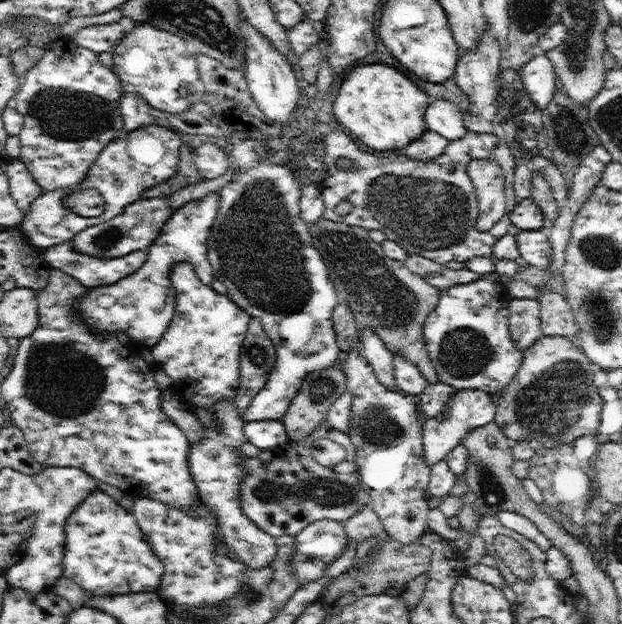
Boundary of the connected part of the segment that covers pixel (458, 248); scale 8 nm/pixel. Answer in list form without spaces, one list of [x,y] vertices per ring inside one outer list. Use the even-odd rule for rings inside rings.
[[[333,130],[323,141],[327,178],[322,181],[320,189],[326,219],[337,220],[350,227],[363,227],[367,232],[382,230],[385,240],[397,242],[409,255],[424,256],[442,265],[451,260],[467,262],[476,256],[492,257],[493,246],[508,233],[512,224],[509,212],[520,201],[513,185],[516,158],[507,144],[495,134],[467,131],[463,140],[453,140],[441,156],[428,161],[413,160],[401,152],[365,152],[341,130]],[[339,158],[353,161],[353,170],[341,170],[337,166]],[[475,159],[497,162],[506,178],[508,210],[487,232],[476,229],[478,198],[467,171],[469,162]],[[344,200],[351,202],[351,210],[343,216],[337,215],[335,207]]]

